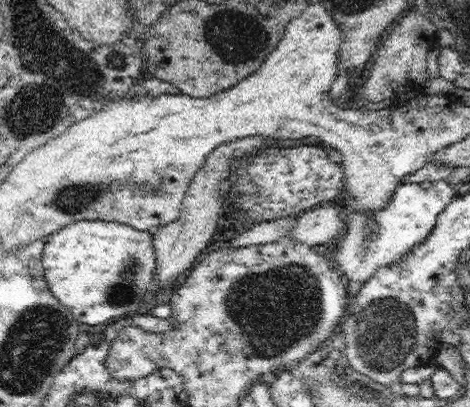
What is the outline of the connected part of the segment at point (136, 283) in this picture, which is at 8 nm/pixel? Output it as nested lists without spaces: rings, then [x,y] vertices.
[[[79,220],[49,234],[42,253],[44,278],[52,295],[73,313],[76,321],[99,325],[115,317],[129,314],[149,303],[154,288],[156,257],[150,232],[132,228],[116,221]]]

